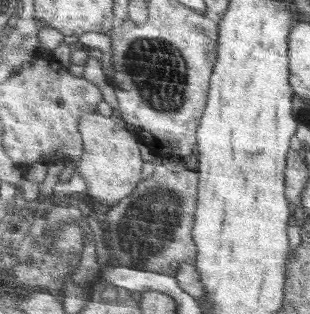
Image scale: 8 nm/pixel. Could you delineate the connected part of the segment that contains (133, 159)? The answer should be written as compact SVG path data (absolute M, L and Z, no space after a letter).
M103 114L85 115L81 123L81 133L86 151L78 170L87 184L87 192L91 200L103 202L113 208L129 197L140 183L143 168L143 158L139 154L141 146L127 130L119 128L113 118Z

